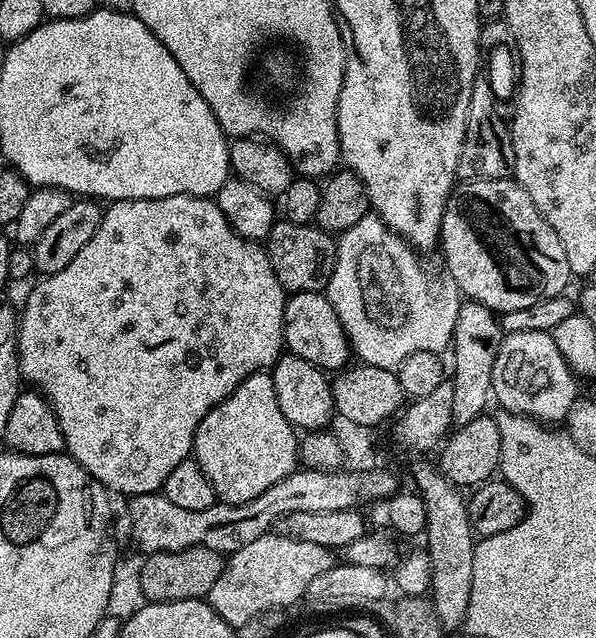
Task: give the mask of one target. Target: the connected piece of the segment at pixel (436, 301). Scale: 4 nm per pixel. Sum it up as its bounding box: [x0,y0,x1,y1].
[326,213,461,371]

